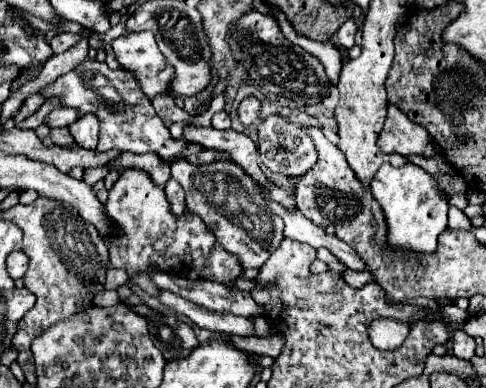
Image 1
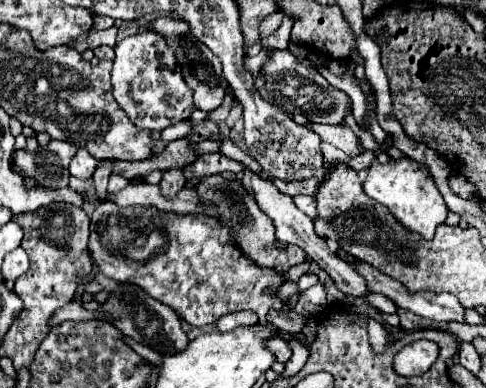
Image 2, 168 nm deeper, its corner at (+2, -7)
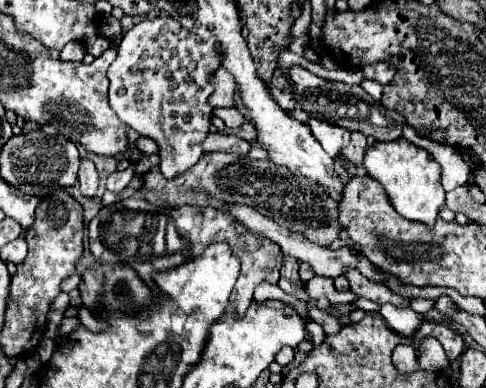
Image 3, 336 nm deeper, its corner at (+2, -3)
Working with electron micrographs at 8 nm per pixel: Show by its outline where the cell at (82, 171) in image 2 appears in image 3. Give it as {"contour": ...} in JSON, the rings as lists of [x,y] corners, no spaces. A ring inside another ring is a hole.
{"contour":[[[80,159],[80,171],[78,171],[78,185],[82,195],[94,197],[98,189],[98,173],[96,165],[90,159]]]}

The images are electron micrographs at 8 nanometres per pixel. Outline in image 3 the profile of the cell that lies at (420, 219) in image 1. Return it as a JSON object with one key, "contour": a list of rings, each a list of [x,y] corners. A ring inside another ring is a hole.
{"contour":[[[400,137],[396,141],[386,141],[386,143],[378,143],[376,147],[368,147],[366,155],[364,155],[364,167],[366,167],[368,175],[384,187],[384,193],[390,199],[392,207],[404,219],[418,221],[428,227],[432,227],[436,223],[436,219],[440,217],[440,209],[446,205],[446,191],[442,189],[442,183],[440,183],[440,165],[432,159],[432,155],[428,151],[424,151],[424,149],[416,147],[414,143],[406,141],[404,137]]]}

